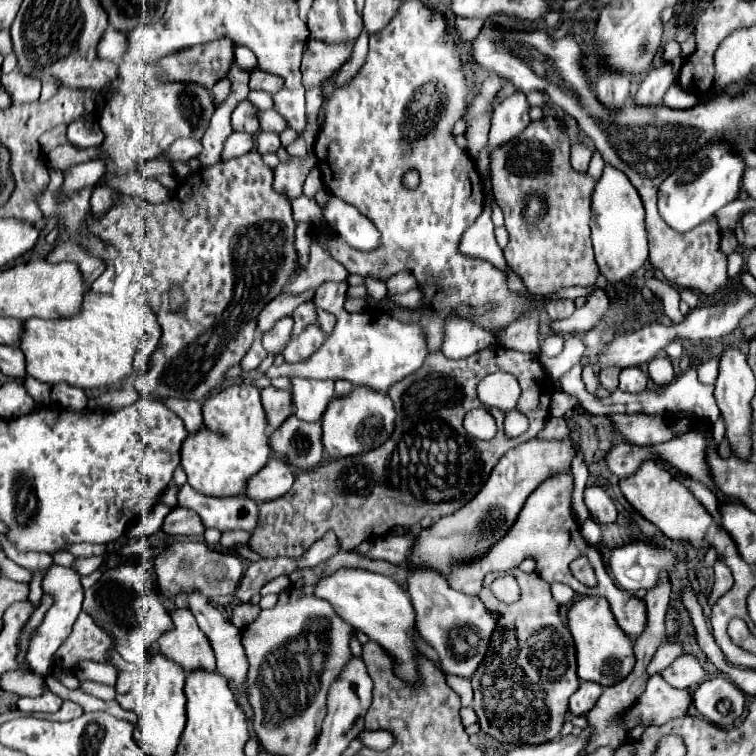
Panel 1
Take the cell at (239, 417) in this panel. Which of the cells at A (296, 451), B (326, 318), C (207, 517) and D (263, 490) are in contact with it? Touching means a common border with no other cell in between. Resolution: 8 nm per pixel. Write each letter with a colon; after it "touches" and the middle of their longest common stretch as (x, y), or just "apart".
A: touches (269, 444)
B: apart
C: touches (210, 495)
D: touches (255, 473)

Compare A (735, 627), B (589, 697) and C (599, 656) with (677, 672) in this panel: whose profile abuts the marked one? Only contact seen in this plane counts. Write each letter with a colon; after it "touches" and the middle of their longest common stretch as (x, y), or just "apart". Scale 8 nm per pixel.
A: apart
B: apart
C: apart

